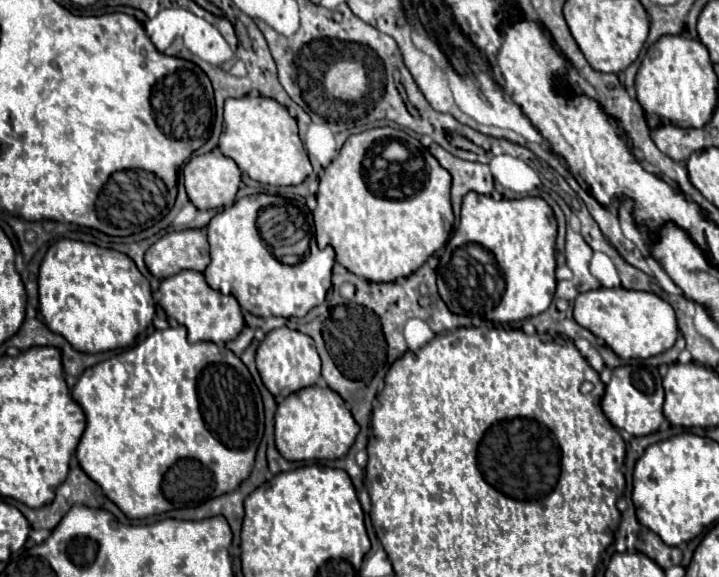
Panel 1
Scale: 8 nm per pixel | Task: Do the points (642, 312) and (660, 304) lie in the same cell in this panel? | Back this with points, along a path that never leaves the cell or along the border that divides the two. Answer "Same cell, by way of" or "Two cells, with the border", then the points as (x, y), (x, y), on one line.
Same cell, by way of (650, 308)

